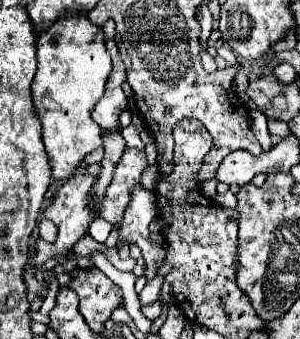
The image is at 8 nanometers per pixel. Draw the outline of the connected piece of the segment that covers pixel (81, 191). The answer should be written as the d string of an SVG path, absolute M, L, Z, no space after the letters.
M76 174L70 180L66 180L66 184L60 186L60 190L54 196L54 200L44 208L44 218L48 218L50 222L56 224L58 236L56 236L54 242L46 242L42 236L36 238L36 254L34 254L34 268L36 270L40 266L44 266L50 258L66 256L72 250L72 246L88 232L88 226L94 220L94 214L88 210L88 196L90 196L92 184L94 184L94 176Z

